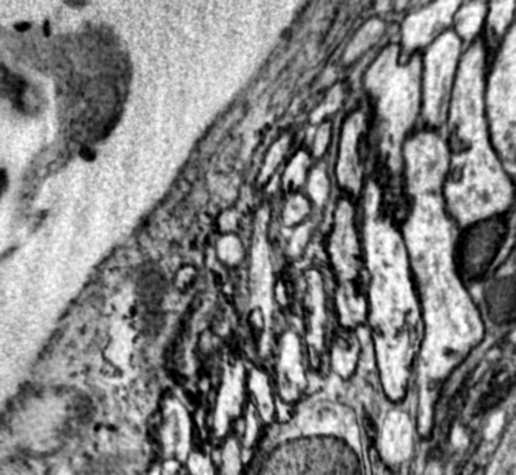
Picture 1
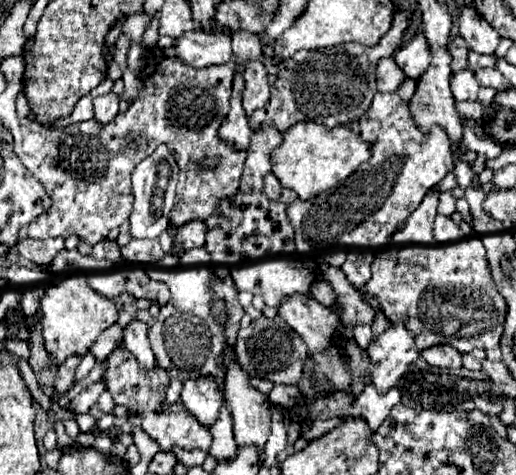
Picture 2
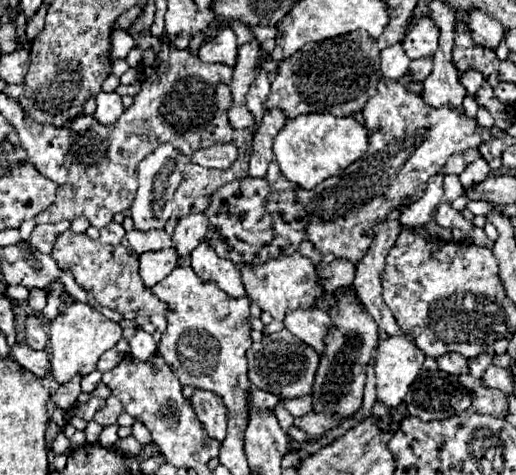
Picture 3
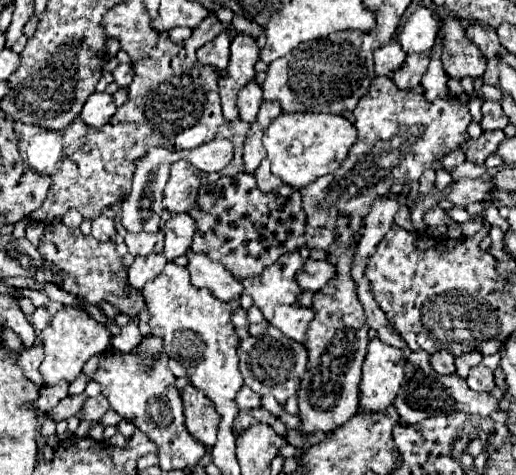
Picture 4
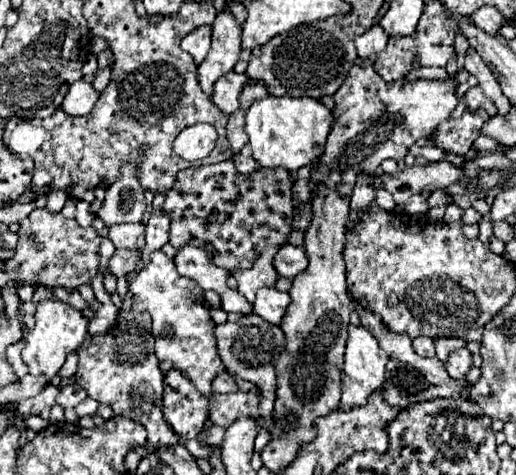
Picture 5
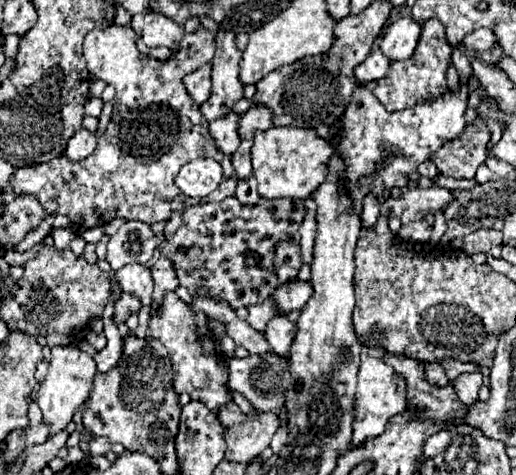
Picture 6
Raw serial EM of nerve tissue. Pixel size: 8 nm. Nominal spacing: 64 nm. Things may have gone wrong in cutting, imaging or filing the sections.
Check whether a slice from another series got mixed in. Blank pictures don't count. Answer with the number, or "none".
1

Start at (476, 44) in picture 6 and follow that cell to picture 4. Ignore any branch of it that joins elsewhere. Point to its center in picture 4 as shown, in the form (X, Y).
(511, 38)

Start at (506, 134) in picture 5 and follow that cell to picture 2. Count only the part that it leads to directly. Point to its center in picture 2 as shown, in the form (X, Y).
(507, 178)

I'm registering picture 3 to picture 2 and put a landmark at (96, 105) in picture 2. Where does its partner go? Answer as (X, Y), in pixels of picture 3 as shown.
(102, 99)

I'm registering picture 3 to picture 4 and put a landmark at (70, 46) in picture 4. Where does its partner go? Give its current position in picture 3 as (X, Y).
(76, 49)

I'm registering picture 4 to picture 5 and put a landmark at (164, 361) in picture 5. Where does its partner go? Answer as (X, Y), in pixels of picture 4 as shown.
(181, 375)

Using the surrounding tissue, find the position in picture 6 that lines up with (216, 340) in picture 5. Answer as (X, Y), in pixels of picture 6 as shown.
(230, 375)

